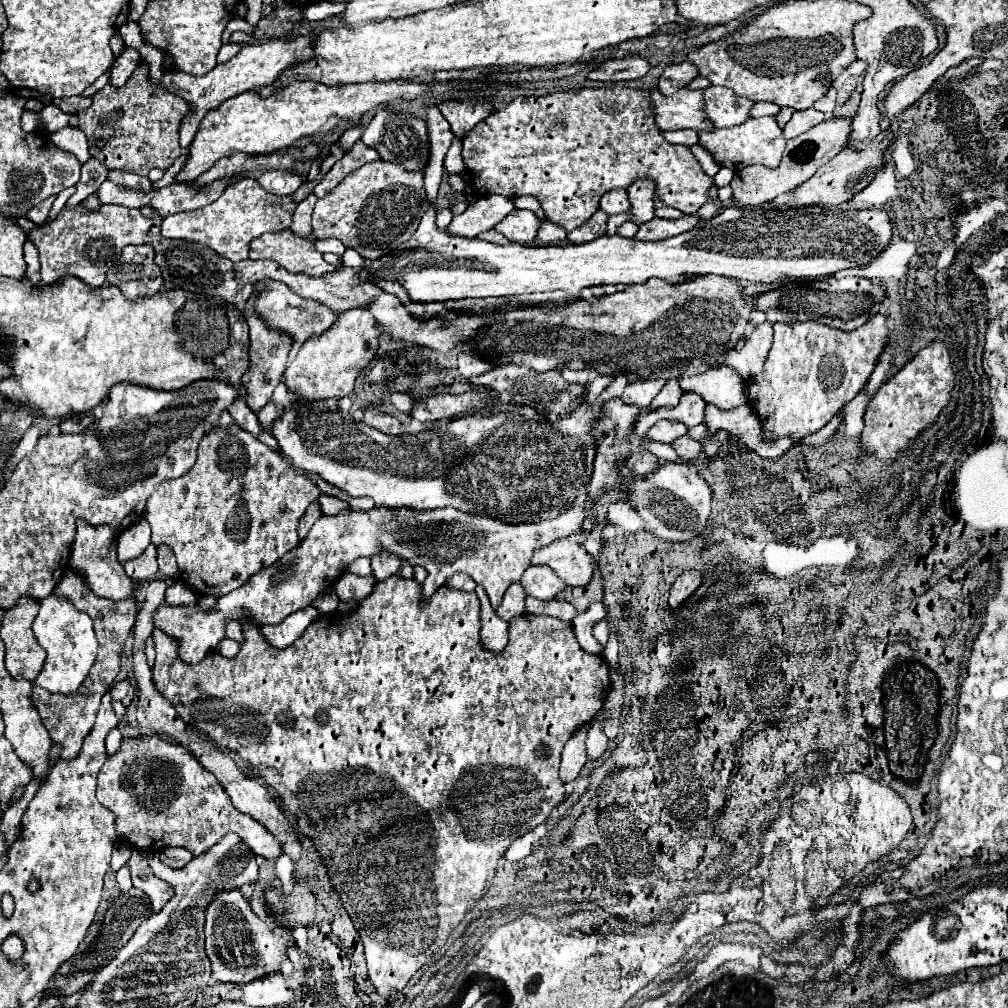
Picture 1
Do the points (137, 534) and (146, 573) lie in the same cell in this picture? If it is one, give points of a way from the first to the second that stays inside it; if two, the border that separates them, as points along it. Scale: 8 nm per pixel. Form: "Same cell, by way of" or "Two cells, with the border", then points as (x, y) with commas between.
Two cells, with the border (124, 566), (128, 561), (139, 557), (151, 542)

